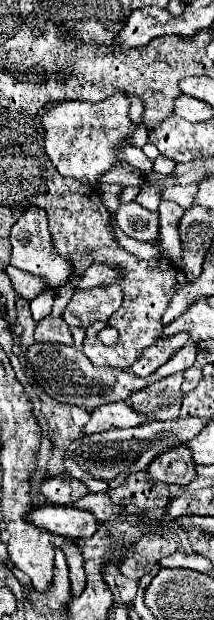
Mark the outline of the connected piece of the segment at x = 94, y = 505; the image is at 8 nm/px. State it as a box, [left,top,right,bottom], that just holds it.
[73,492,123,522]

